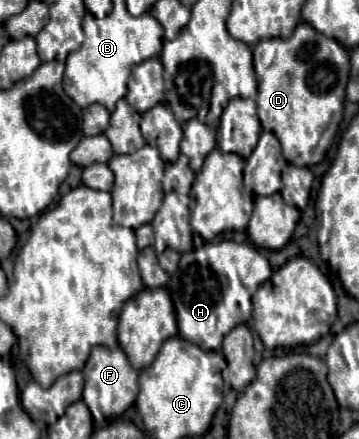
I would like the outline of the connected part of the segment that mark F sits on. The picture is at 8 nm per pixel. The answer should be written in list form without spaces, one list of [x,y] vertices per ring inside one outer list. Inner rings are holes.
[[[94,347],[90,359],[84,367],[84,403],[88,405],[94,421],[100,417],[110,419],[122,415],[134,401],[138,393],[138,371],[132,369],[122,349],[108,349],[108,347]]]

